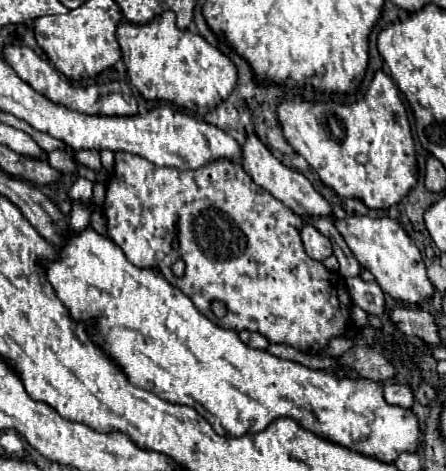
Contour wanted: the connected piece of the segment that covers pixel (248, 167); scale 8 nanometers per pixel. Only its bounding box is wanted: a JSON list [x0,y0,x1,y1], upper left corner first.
[240,133,332,217]

